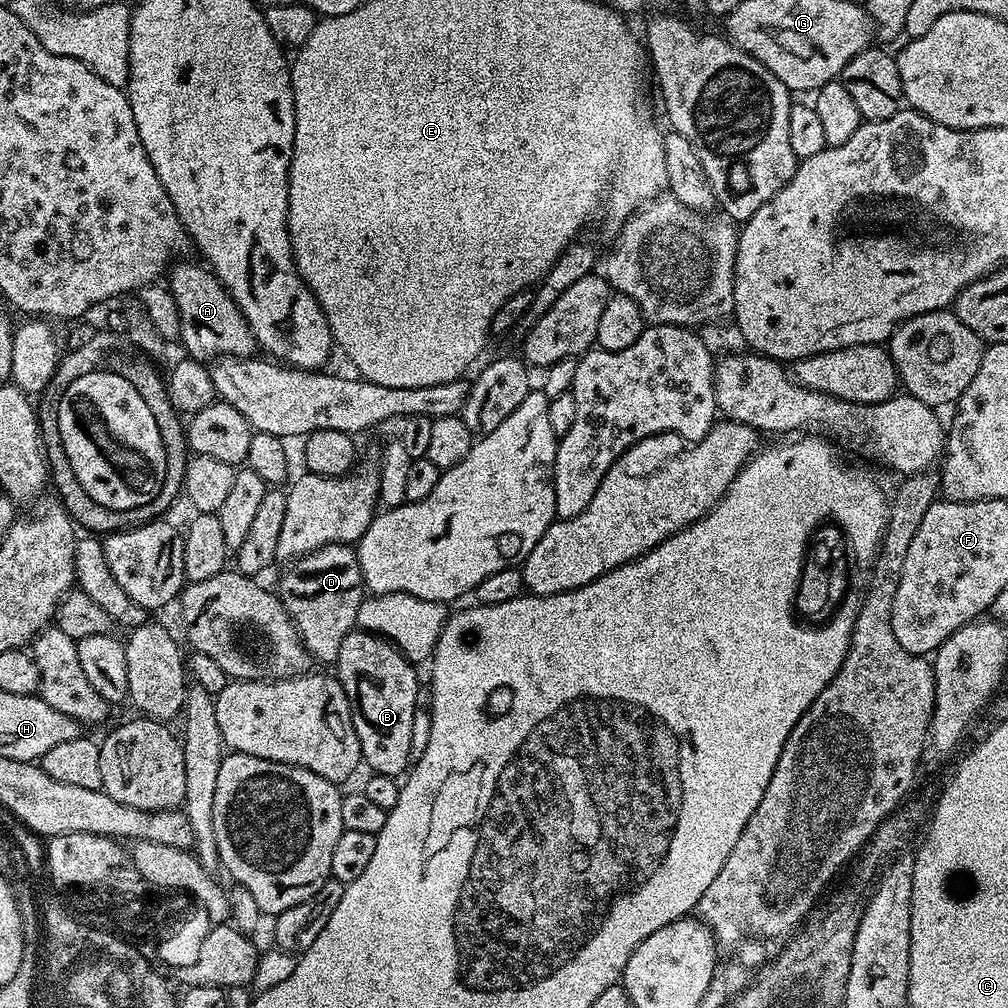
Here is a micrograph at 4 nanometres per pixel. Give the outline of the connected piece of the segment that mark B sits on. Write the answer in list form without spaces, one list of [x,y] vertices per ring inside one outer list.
[[[354,630],[350,634],[346,634],[346,638],[342,638],[342,646],[338,650],[338,658],[334,662],[334,675],[340,681],[342,690],[346,690],[346,698],[350,702],[350,710],[354,718],[354,730],[360,739],[360,754],[365,765],[369,764],[372,767],[371,771],[378,776],[395,776],[403,777],[410,768],[410,734],[414,731],[414,710],[418,706],[416,695],[420,692],[420,684],[416,681],[417,669],[412,661],[407,660],[404,655],[396,648],[396,645],[391,640],[384,639],[383,636],[378,636],[374,632],[366,632],[363,630]]]

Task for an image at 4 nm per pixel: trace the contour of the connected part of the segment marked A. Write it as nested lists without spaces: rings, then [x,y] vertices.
[[[173,263],[166,276],[166,287],[178,306],[180,315],[179,343],[189,357],[201,362],[211,362],[217,356],[250,356],[258,345],[252,337],[250,326],[232,300],[232,296],[221,285],[220,279],[203,263]]]

